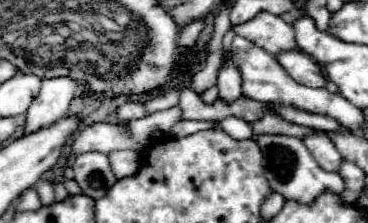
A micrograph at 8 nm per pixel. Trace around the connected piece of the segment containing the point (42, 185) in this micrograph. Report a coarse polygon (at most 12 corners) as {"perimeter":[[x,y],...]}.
{"perimeter":[[40,180],[34,188],[44,206],[54,202],[52,184]]}

